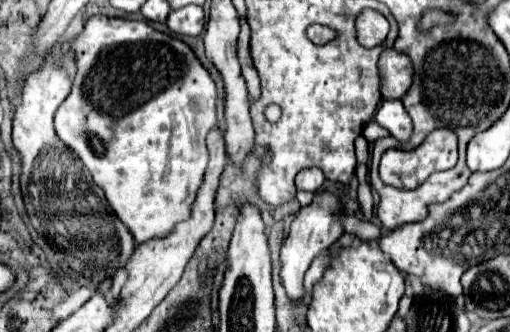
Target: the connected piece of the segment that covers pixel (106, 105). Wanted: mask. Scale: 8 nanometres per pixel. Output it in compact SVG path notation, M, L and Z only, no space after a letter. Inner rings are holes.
M92 16L82 34L72 40L72 50L76 52L78 70L72 92L56 112L56 134L90 170L92 180L104 190L110 208L138 244L164 236L174 224L188 218L192 200L200 188L208 164L206 136L210 130L218 128L216 84L188 44L140 20ZM92 136L102 140L106 150L102 156L94 154L90 146Z

